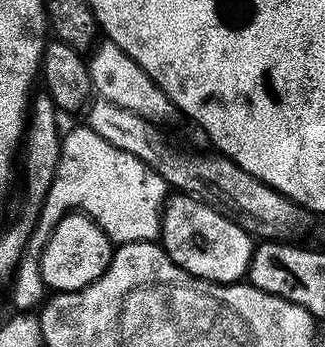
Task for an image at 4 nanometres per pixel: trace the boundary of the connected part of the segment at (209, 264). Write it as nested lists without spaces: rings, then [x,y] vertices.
[[[173,192],[165,199],[165,209],[161,211],[160,245],[165,247],[169,258],[179,268],[183,268],[196,278],[202,278],[208,282],[223,282],[237,284],[248,275],[249,262],[253,258],[254,239],[243,228],[239,228],[230,220],[224,218],[217,210],[212,210],[207,204],[203,204],[198,198],[192,198],[189,194]]]

